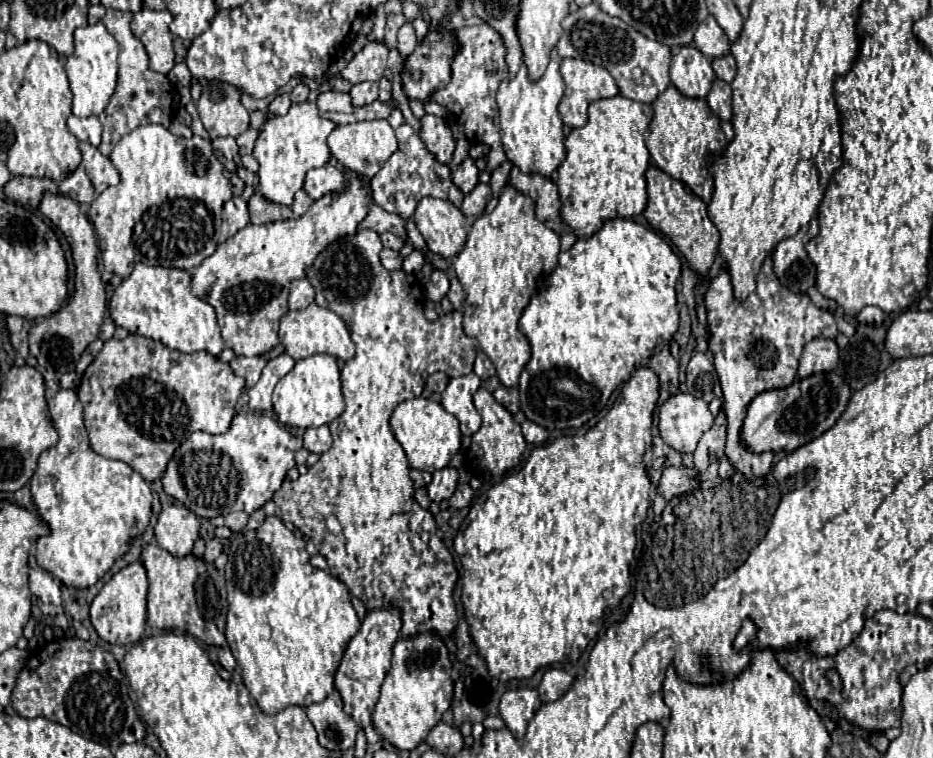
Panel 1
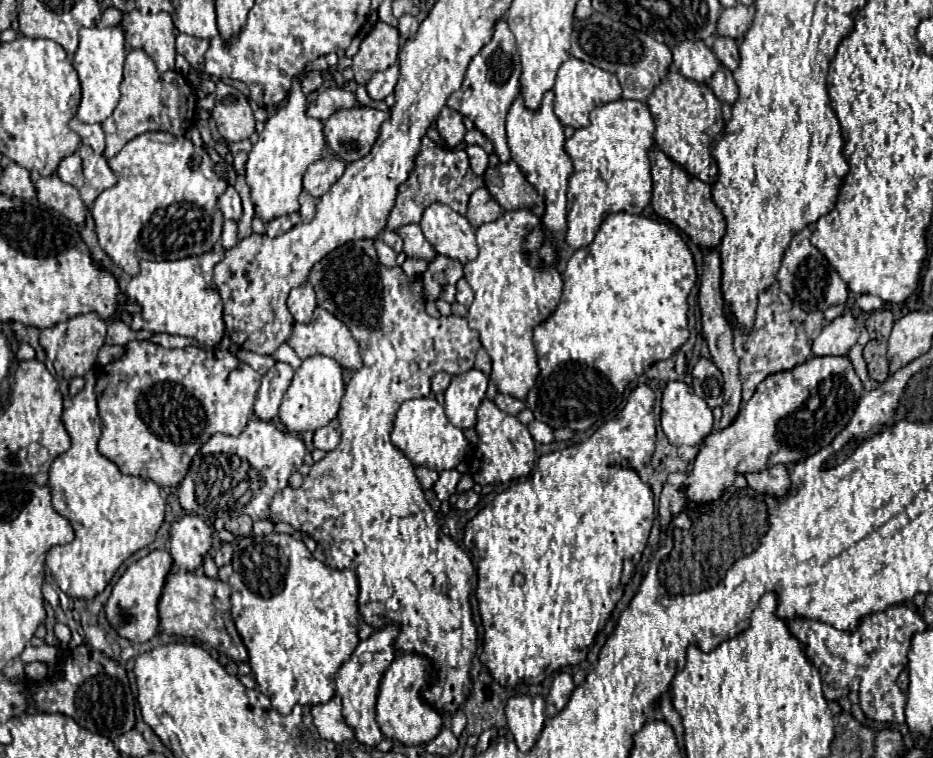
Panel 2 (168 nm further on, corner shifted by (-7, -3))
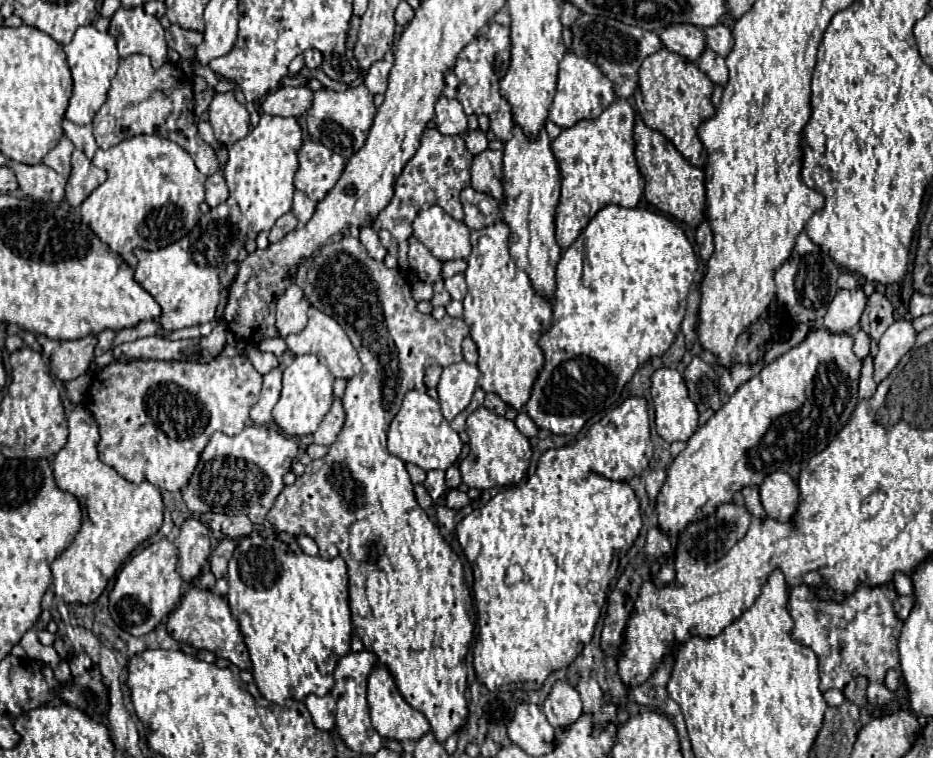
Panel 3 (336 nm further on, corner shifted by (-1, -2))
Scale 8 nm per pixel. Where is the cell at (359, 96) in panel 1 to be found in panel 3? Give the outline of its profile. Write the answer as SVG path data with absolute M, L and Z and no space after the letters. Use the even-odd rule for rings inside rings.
M386 57L382 61L376 61L366 79L364 79L364 85L370 89L370 93L384 93L386 87L388 87L388 73L390 73L390 67L392 67L392 57Z

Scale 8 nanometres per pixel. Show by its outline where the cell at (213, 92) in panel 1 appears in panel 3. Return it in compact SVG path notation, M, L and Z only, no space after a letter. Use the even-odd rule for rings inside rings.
M234 91L214 95L208 107L208 121L214 129L214 137L224 145L236 143L250 131L250 115L246 107L236 101Z

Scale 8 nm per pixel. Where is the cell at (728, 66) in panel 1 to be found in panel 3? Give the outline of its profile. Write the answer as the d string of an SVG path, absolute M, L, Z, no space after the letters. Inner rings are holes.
M714 25L714 27L708 27L704 33L706 33L706 45L708 45L712 51L716 51L718 55L726 57L726 55L732 51L734 39L732 39L732 33L730 33L728 27L724 27L724 25Z

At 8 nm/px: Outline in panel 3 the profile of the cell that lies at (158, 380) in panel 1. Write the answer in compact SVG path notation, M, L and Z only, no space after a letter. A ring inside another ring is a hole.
M242 355L216 357L210 363L156 359L134 359L130 363L112 361L94 377L86 401L100 429L100 443L96 447L100 461L114 467L126 481L148 481L166 491L180 491L194 473L200 453L214 431L238 435L246 427L248 413L258 401L260 387L262 375Z

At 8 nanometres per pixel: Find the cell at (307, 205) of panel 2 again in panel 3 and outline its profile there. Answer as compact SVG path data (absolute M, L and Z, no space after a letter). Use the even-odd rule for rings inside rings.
M296 191L296 193L294 193L292 213L294 213L294 217L296 217L302 225L310 221L310 217L312 217L314 209L316 209L316 203L314 203L314 201L310 201L302 191Z

